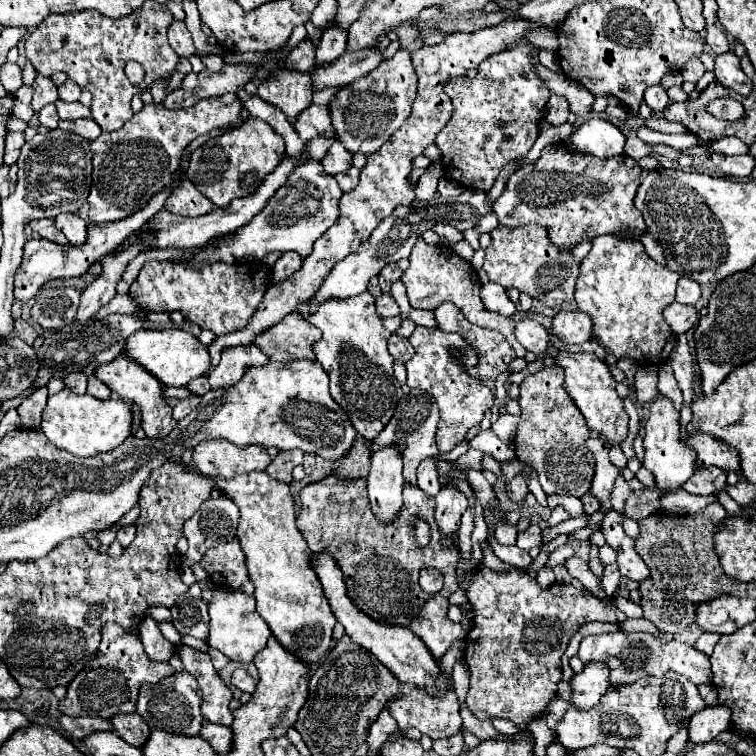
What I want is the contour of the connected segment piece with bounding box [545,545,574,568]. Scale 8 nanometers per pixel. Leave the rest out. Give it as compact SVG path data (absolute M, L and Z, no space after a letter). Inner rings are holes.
M563 545L550 554L548 563L546 563L545 567L554 568L558 564L563 563L566 559L573 556L573 549L568 545Z

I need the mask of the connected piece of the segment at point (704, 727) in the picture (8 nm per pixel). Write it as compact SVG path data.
M706 707L690 719L688 741L702 745L712 741L718 733L726 731L730 725L730 709L726 707Z

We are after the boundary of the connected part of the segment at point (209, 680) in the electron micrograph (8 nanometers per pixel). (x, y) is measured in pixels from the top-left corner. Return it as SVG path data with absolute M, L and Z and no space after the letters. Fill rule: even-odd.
M178 647L176 655L182 657L184 669L196 677L200 691L202 691L202 715L210 723L220 723L220 725L232 725L234 715L230 711L230 701L232 701L232 691L230 687L220 679L216 673L210 655L196 651L192 647Z

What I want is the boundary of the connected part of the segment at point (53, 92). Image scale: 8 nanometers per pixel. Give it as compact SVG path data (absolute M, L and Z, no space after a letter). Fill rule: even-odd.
M38 75L32 87L34 87L34 99L32 99L34 113L38 113L44 105L50 105L58 99L58 87L50 81L50 77Z

